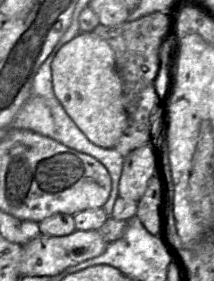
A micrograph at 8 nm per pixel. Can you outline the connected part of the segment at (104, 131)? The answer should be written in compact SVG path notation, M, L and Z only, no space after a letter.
M80 32L58 51L51 69L53 91L68 116L90 142L114 148L127 127L127 112L122 79L109 44L93 32Z

